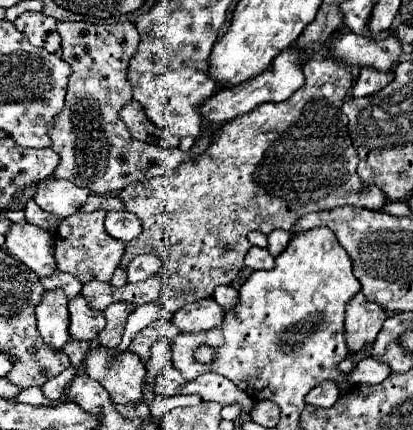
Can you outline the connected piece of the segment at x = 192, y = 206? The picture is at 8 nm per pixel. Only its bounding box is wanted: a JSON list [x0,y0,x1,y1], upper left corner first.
[117,56,387,312]

